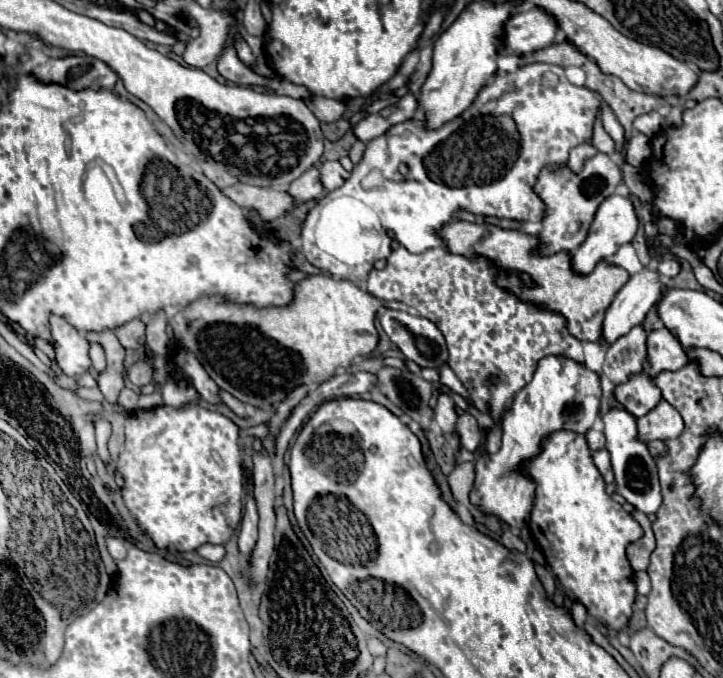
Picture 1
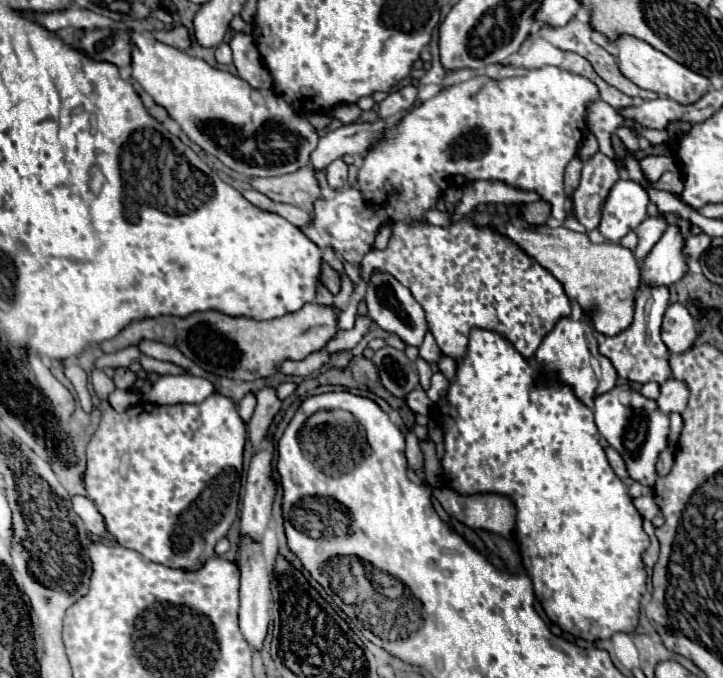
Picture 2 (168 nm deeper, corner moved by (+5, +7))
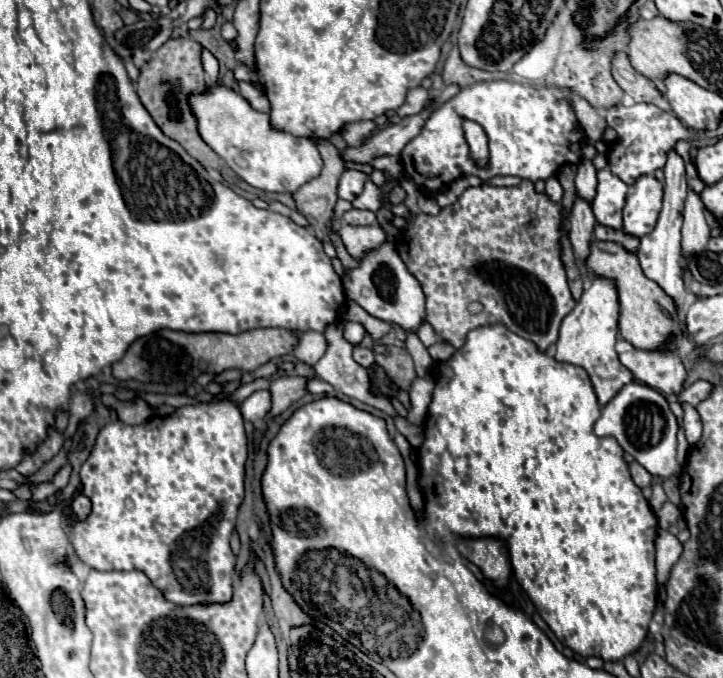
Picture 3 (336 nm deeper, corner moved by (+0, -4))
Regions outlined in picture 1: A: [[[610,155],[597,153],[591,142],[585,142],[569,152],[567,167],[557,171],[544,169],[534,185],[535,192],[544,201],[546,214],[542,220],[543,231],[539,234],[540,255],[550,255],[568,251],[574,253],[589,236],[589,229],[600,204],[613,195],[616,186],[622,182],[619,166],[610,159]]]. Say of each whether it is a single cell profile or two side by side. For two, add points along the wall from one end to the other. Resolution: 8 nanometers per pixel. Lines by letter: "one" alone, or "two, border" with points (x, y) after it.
A: two, border (597, 153), (577, 172), (567, 167)

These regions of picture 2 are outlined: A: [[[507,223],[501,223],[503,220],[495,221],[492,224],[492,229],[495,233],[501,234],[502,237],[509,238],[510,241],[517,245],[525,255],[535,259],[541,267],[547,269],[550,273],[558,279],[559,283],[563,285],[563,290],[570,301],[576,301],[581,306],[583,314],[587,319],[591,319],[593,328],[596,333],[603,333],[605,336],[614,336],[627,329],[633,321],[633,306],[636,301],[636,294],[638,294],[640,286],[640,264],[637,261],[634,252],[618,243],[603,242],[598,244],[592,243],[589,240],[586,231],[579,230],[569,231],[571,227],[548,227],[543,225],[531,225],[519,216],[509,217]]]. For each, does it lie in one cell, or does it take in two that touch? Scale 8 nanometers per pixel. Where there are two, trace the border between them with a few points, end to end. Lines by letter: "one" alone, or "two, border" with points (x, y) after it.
A: one

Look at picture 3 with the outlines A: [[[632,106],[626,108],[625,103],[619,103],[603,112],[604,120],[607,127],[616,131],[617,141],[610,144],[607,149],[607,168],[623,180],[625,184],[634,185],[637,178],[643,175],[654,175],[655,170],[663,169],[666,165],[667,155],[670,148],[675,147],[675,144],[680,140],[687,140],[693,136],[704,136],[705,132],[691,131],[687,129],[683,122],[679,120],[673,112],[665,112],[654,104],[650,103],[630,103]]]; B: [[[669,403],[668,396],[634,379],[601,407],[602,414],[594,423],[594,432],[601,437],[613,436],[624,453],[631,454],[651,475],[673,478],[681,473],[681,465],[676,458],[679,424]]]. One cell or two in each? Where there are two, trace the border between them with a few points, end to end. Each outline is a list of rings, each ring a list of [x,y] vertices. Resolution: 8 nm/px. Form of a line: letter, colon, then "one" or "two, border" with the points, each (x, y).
A: one
B: one

